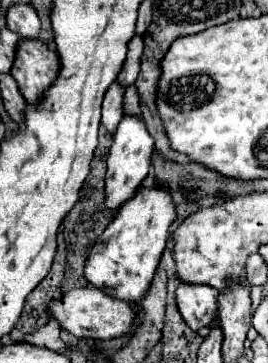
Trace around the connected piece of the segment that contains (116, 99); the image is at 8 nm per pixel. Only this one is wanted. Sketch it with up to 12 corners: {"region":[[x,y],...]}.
{"region":[[118,81],[110,85],[102,103],[102,123],[116,131],[124,111],[126,87]]}

